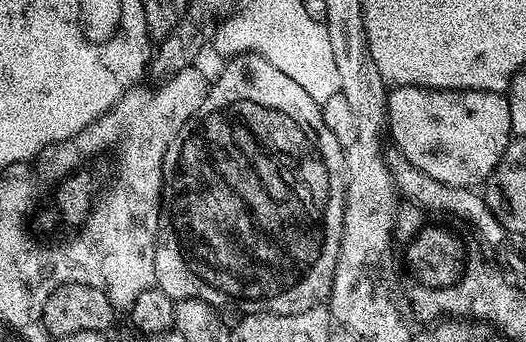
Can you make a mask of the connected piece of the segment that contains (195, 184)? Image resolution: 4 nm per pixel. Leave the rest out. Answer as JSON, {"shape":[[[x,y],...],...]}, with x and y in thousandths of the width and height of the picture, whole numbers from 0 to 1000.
{"shape":[[[470,155],[462,167],[445,167],[430,190],[435,193],[414,219],[413,240],[407,234],[399,246],[397,272],[386,289],[386,313],[378,313],[378,325],[371,325],[371,336],[363,336],[363,348],[356,348],[356,360],[348,360],[348,383],[340,383],[340,395],[333,395],[333,406],[325,406],[325,418],[317,430],[317,453],[310,465],[310,535],[314,547],[306,591],[306,652],[298,664],[298,719],[295,722],[297,842],[310,848],[312,857],[325,863],[331,874],[376,868],[380,880],[399,880],[401,889],[414,898],[426,895],[430,883],[441,874],[451,886],[498,880],[504,889],[498,895],[513,915],[574,915],[586,904],[601,904],[612,886],[624,883],[633,854],[633,807],[641,789],[641,751],[648,743],[648,678],[656,673],[656,544],[660,520],[656,515],[652,427],[637,406],[637,395],[629,395],[629,371],[622,371],[622,360],[614,360],[610,313],[603,295],[591,289],[591,278],[584,278],[584,266],[576,266],[576,254],[568,254],[568,243],[561,243],[561,231],[538,219],[538,208],[530,208],[530,196],[523,196],[508,173],[487,167],[481,155]]]}

